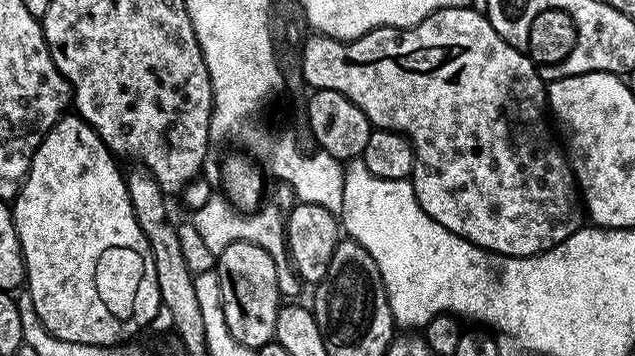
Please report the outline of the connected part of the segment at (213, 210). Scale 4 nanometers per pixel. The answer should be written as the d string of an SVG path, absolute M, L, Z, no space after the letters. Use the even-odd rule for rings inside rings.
M221 193L205 200L190 216L189 221L200 234L209 250L219 256L231 244L237 241L249 241L250 244L258 245L269 253L273 258L274 267L277 269L277 281L279 294L282 298L297 297L303 289L302 280L295 274L290 265L286 245L286 218L284 212L275 205L262 204L254 212L238 212L234 206Z

